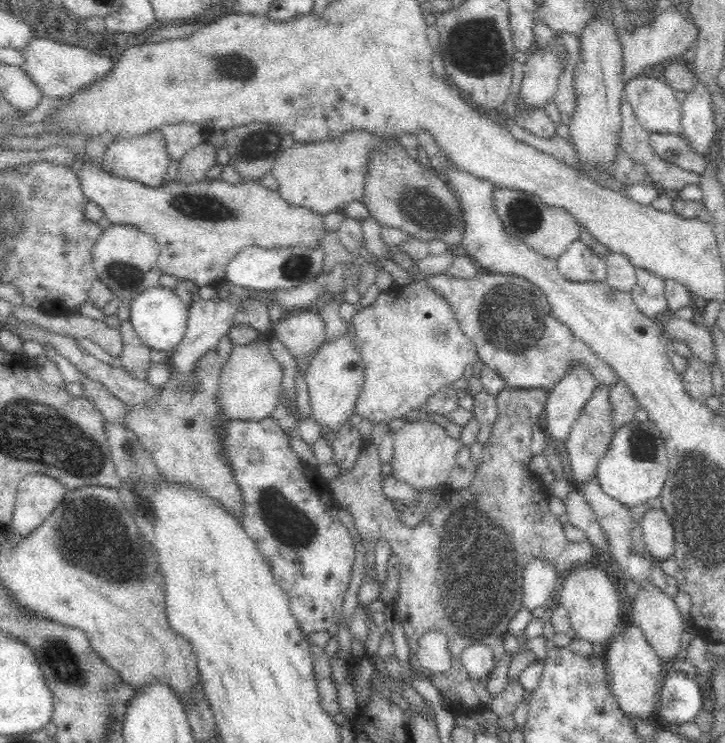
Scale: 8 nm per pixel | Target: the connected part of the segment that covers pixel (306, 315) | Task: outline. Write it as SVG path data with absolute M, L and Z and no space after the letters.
M323 304L299 310L284 317L273 327L276 338L284 344L305 374L311 354L321 346L325 338L326 324L320 317Z

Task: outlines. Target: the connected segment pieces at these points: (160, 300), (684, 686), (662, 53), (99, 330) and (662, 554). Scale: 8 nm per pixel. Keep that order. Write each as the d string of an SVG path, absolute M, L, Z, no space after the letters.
M157 286L143 291L131 302L129 322L136 331L137 337L151 349L168 352L183 339L187 330L189 308L180 301L172 289Z
M667 668L657 707L657 718L671 727L692 722L703 707L701 687L689 674Z
M672 4L663 12L656 16L656 20L648 26L638 26L633 33L627 33L626 30L620 32L620 43L622 43L622 55L624 55L624 64L622 64L622 77L628 82L630 79L641 76L644 69L659 67L661 63L670 61L673 58L681 58L690 47L695 46L696 36L698 36L698 27L692 19L692 15L687 11L686 14L678 9L678 6Z
M24 304L12 307L11 314L20 323L34 323L38 327L74 338L89 338L108 352L112 358L119 358L121 355L123 342L119 330L112 329L104 321L90 319L88 316L80 314L75 314L71 318L49 316Z
M656 505L647 510L640 519L640 525L647 554L659 561L672 558L675 550L675 531L671 517Z

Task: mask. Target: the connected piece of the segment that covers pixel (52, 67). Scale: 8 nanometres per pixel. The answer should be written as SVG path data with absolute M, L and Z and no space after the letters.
M32 36L21 51L23 54L21 69L41 90L43 96L52 99L69 97L75 92L92 88L100 80L108 78L116 66L114 57L92 52L84 46L60 44L42 37Z

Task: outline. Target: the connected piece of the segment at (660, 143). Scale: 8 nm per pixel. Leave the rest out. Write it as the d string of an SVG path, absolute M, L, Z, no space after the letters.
M654 132L649 134L649 144L654 153L669 164L700 175L706 170L707 159L698 157L680 135Z

